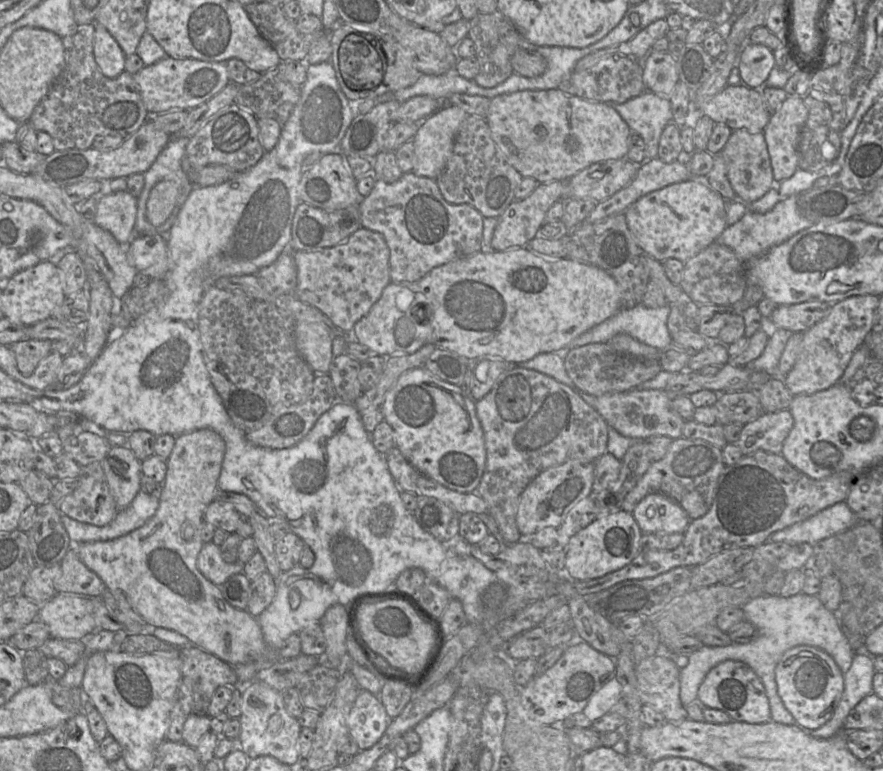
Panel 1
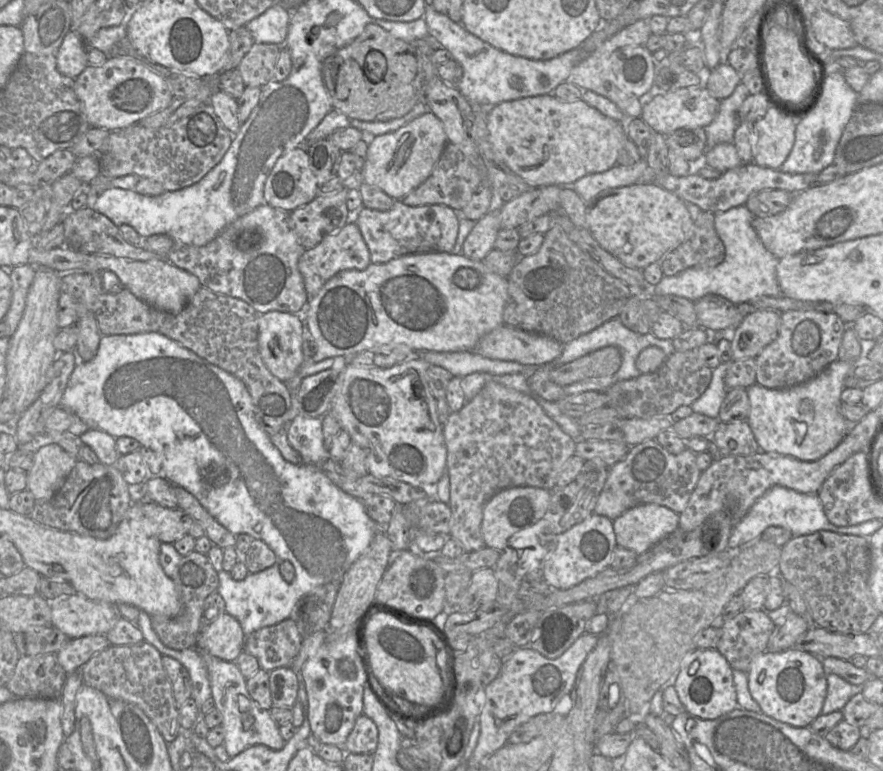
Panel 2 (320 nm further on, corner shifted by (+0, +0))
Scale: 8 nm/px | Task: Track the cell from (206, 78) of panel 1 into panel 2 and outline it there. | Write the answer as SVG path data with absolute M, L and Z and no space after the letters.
M110 55L100 66L88 65L75 79L74 91L91 127L113 131L136 124L173 101L166 80L131 57Z

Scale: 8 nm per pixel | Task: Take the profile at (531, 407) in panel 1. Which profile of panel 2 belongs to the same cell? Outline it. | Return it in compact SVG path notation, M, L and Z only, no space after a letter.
M493 381L486 383L461 409L451 413L444 423L443 434L450 481L450 537L456 539L465 552L485 547L481 533L483 510L494 495L504 489L522 486L553 489L564 463L574 455L577 442L544 412L531 395Z

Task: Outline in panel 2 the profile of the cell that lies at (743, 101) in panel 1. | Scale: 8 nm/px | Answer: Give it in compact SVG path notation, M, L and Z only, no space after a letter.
M687 87L654 97L643 105L640 118L654 131L669 135L685 127L708 126L716 117L720 100L712 97L705 87Z

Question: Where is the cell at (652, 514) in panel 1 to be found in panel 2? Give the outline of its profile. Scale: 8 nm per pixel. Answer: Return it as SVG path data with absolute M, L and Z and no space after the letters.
M659 504L636 505L613 520L617 546L640 555L679 527L679 514Z

